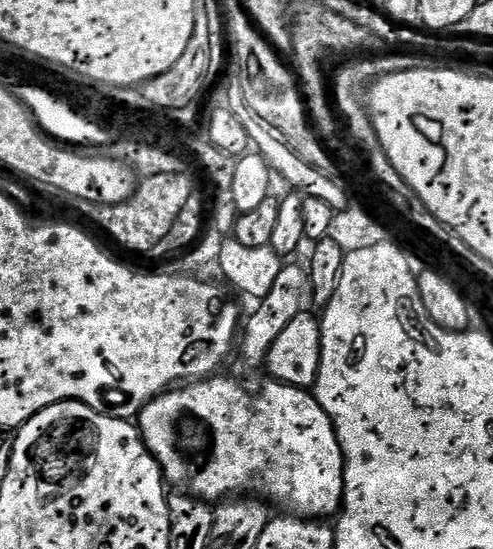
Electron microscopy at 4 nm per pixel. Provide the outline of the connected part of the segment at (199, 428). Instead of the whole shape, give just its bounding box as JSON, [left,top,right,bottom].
[136,377,346,521]

